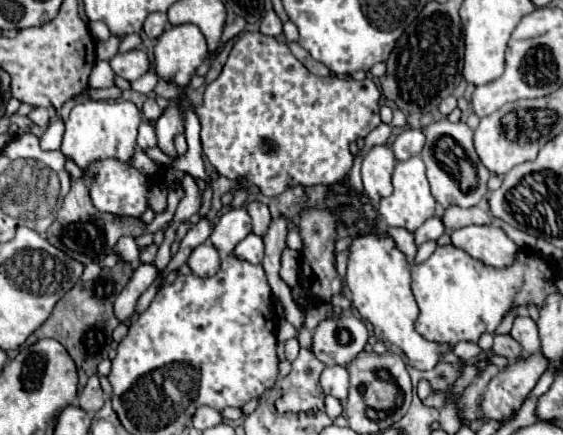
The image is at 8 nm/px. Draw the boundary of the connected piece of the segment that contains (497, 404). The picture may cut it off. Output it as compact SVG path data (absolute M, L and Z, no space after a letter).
M537 353L499 371L491 379L487 393L481 397L483 419L509 419L511 413L523 405L523 401L527 399L527 395L547 367L547 359Z

